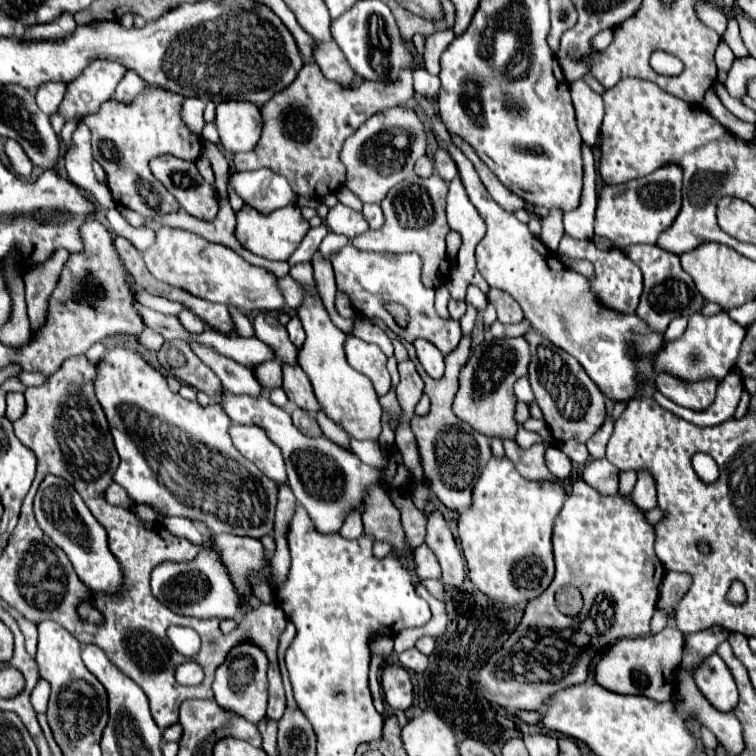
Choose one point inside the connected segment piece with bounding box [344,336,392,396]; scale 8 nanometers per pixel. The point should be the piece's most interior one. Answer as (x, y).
(366, 358)

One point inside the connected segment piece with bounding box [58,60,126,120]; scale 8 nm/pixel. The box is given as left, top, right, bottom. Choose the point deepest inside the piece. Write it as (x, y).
(97, 83)

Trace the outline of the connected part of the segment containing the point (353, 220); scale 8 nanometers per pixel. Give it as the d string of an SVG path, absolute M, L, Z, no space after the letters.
M336 204L334 208L330 208L330 212L326 216L326 224L330 226L332 232L342 234L350 240L354 240L356 236L360 236L368 230L368 222L364 220L364 216L344 204Z

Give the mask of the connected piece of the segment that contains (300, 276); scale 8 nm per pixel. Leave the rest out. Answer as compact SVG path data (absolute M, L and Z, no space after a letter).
M302 262L302 264L292 266L292 268L290 268L290 276L292 276L294 280L298 280L306 290L316 292L314 278L312 278L312 264L310 264L310 262Z

